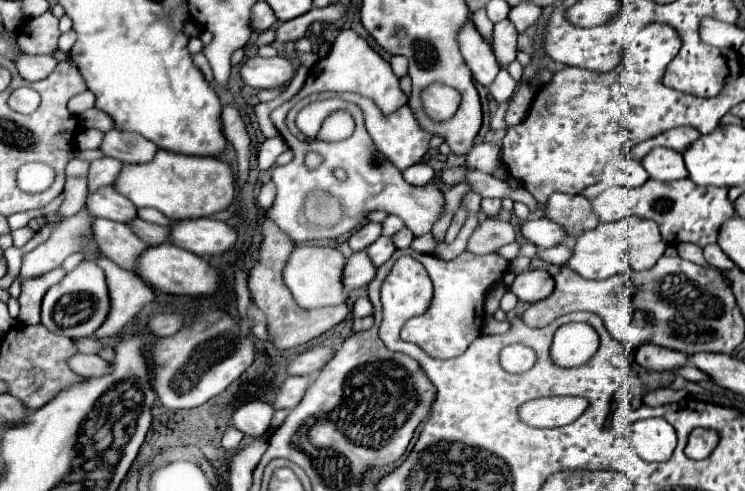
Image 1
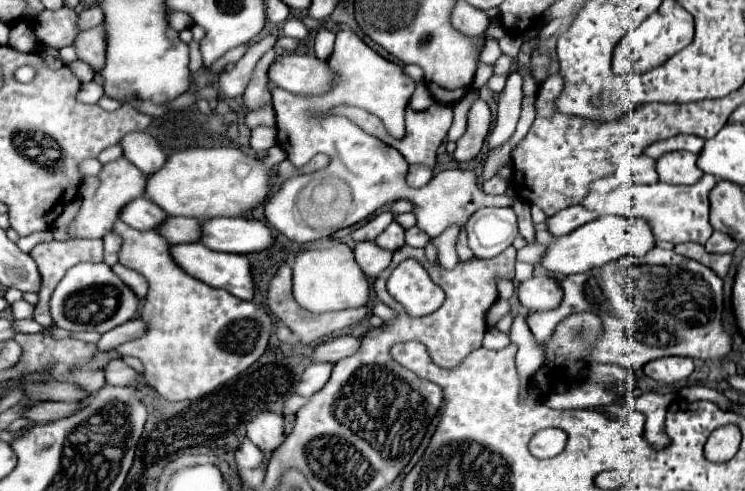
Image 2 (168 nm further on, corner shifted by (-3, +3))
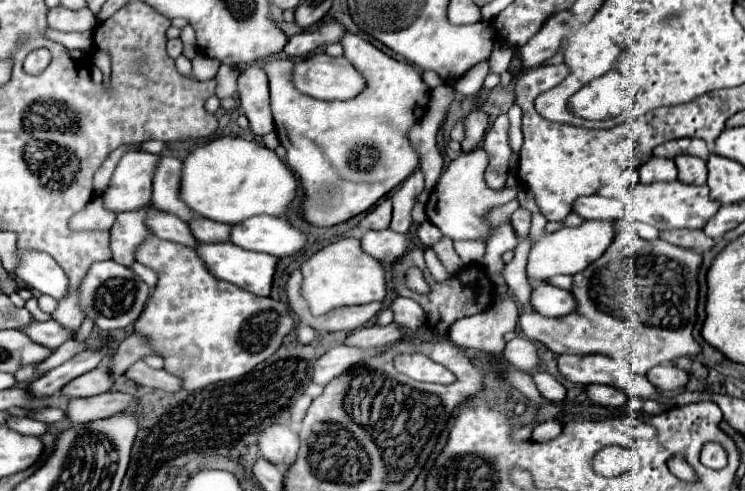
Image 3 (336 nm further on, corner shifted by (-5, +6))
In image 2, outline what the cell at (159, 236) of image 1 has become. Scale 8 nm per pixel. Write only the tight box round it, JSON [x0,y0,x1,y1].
[156,217,200,245]

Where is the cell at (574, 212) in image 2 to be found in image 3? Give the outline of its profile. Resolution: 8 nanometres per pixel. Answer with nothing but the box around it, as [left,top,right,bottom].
[574,194,626,220]

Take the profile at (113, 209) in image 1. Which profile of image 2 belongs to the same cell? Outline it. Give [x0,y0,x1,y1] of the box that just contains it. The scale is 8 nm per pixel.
[120,197,166,231]

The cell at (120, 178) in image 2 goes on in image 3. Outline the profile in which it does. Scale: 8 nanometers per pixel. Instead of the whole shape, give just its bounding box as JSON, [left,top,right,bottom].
[104,152,160,212]

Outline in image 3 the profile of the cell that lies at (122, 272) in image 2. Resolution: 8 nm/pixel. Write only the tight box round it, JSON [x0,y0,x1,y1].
[132,262,158,288]

